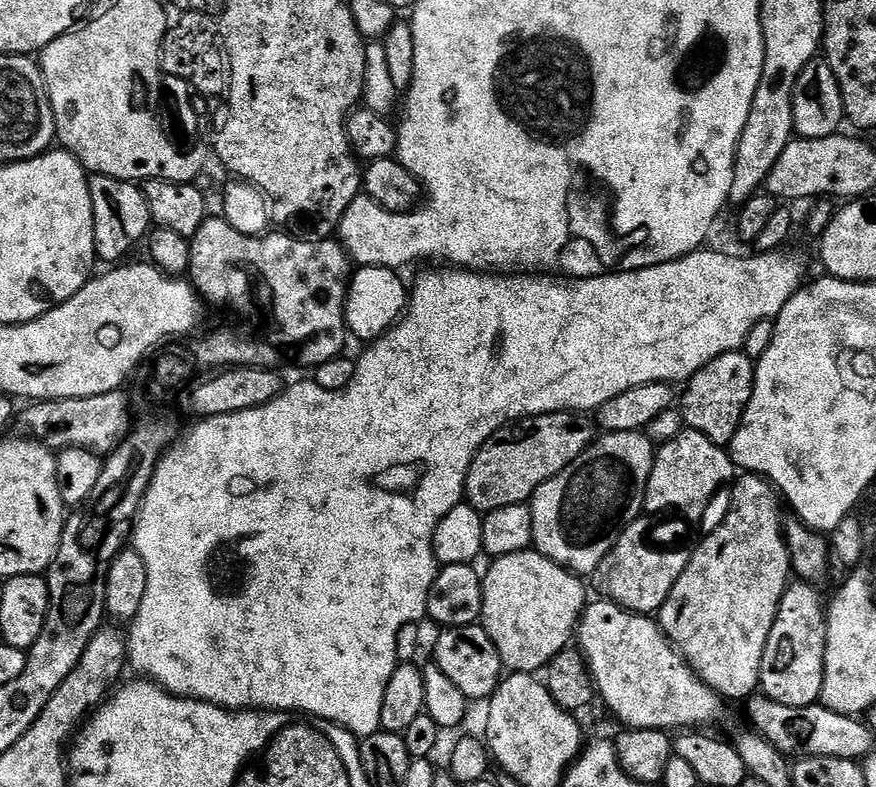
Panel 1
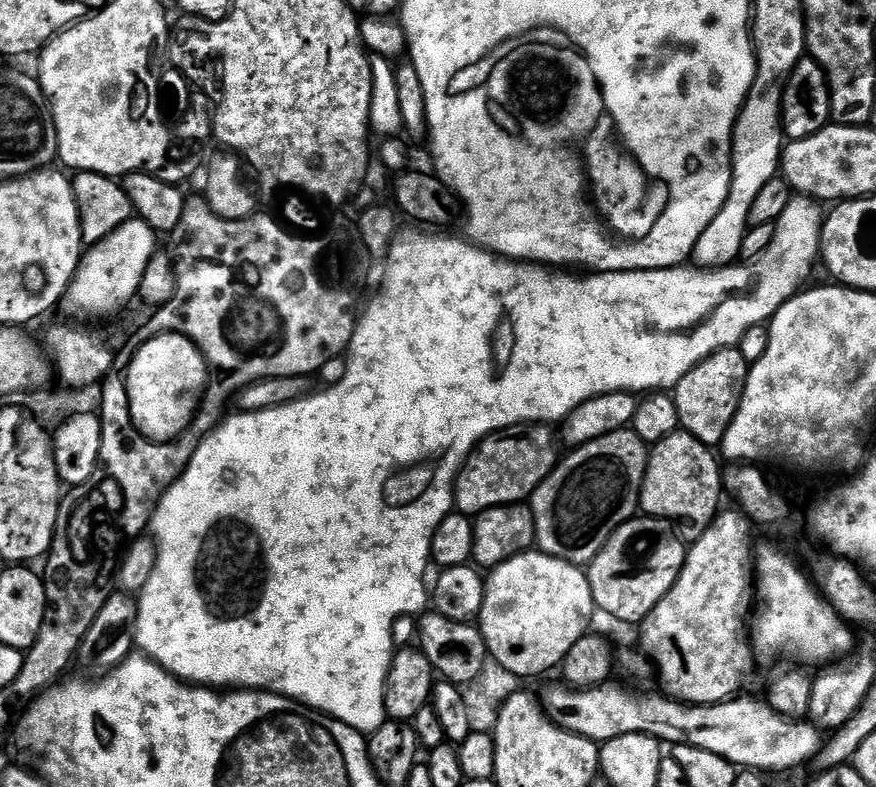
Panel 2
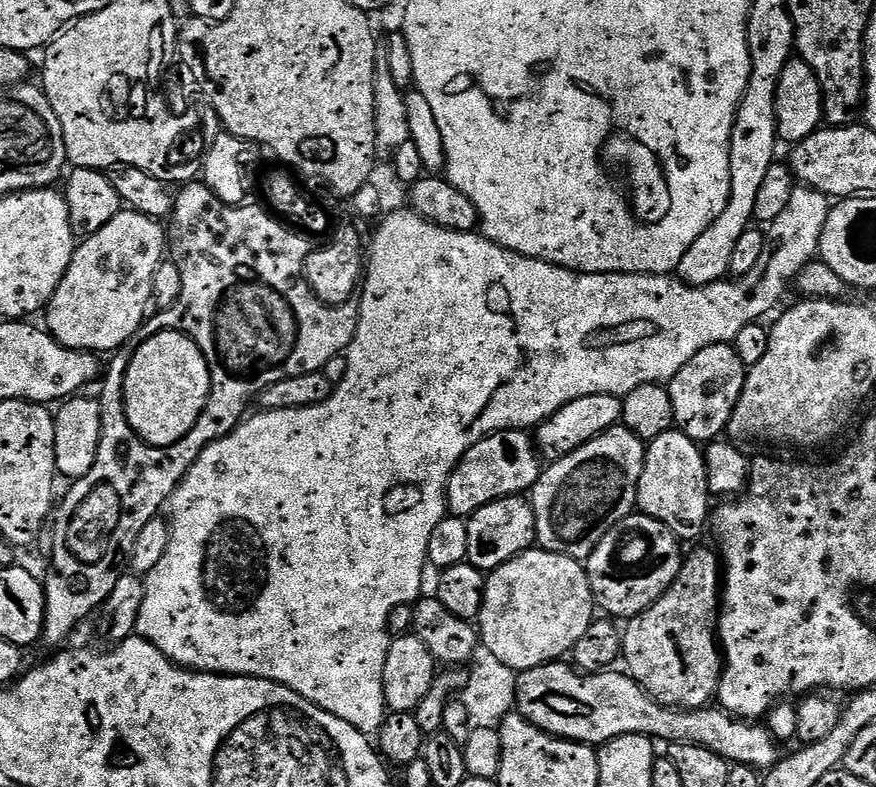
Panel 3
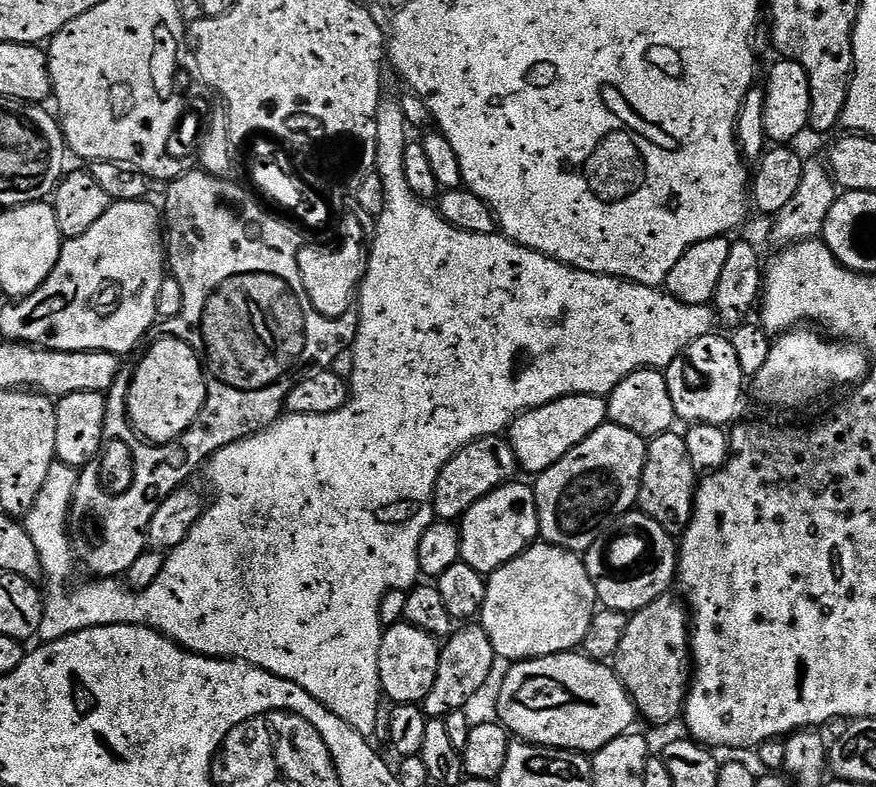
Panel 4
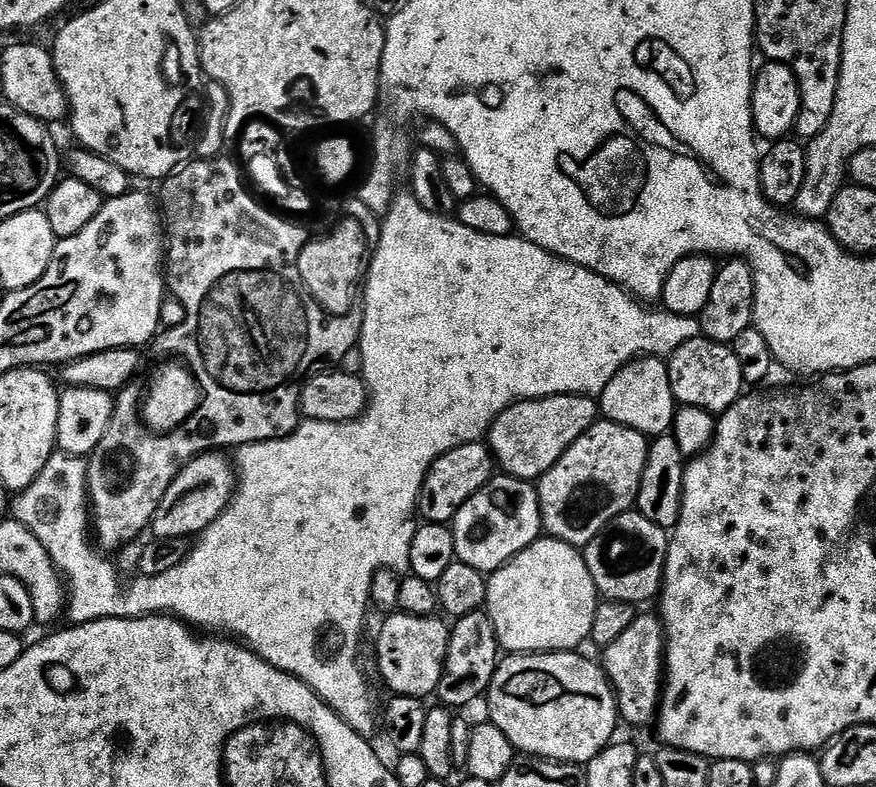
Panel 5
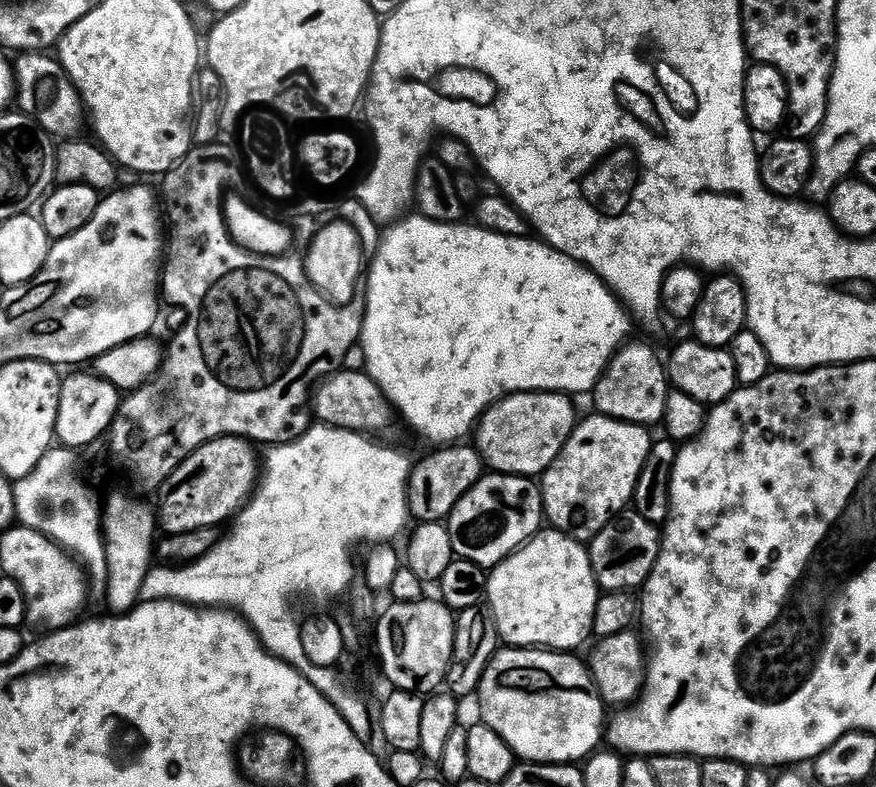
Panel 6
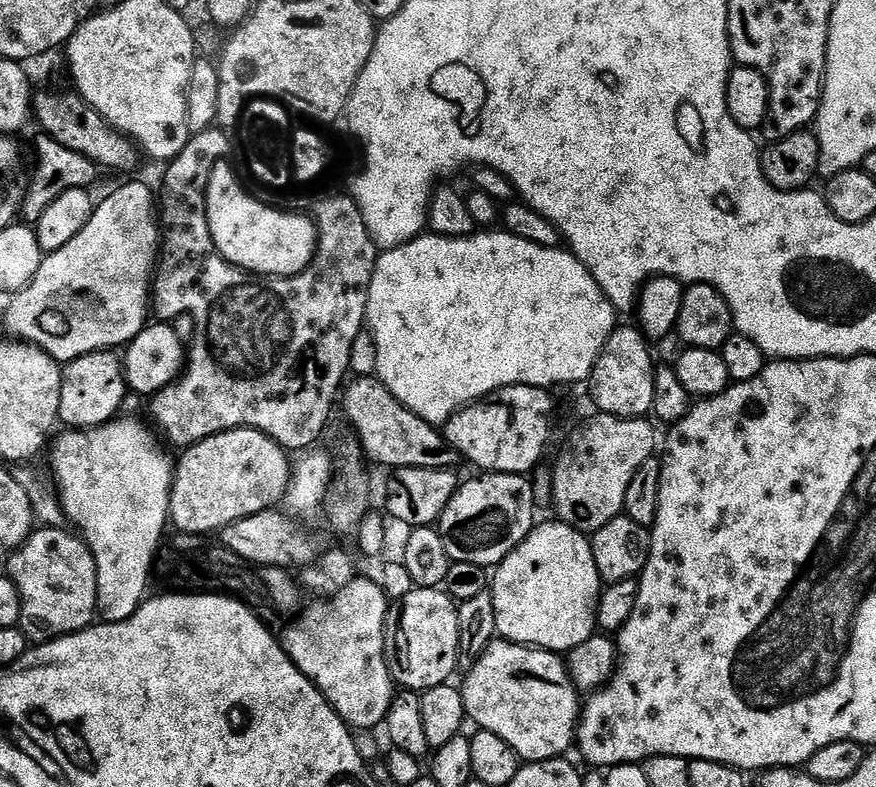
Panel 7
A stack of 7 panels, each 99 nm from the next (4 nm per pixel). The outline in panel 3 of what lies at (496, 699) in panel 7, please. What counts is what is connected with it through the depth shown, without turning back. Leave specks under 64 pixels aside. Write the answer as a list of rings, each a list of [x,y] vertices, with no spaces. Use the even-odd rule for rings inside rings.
[[[568,662],[531,668],[519,673],[515,711],[535,728],[578,744],[603,746],[619,736],[640,734],[674,744],[697,744],[726,761],[749,764],[757,770],[770,769],[780,759],[778,741],[767,727],[731,716],[719,706],[691,710],[668,708],[644,693],[631,676],[616,671],[585,674]]]

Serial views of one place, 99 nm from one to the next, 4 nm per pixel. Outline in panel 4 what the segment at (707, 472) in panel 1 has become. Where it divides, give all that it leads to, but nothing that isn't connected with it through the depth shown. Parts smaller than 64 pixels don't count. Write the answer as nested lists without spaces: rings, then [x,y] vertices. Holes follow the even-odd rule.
[[[679,431],[651,437],[647,445],[646,466],[642,470],[640,483],[639,511],[654,518],[654,522],[658,522],[658,526],[662,526],[662,530],[666,530],[673,538],[679,538],[690,526],[694,510],[698,483],[696,467],[690,462],[686,442]]]

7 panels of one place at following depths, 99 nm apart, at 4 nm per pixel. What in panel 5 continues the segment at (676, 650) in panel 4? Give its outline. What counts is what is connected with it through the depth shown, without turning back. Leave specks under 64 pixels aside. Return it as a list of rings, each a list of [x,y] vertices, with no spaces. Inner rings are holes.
[[[637,615],[635,622],[610,646],[603,649],[602,667],[612,690],[616,693],[616,707],[621,721],[644,728],[657,719],[662,699],[662,685],[666,679],[666,637],[659,615]]]

